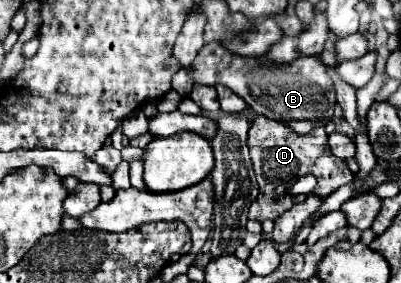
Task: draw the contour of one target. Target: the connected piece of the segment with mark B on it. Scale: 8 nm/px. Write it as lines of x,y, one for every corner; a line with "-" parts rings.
211,42
201,48
199,56
191,64
191,70
195,82
207,86
223,84
231,88
253,112
287,124
295,134
307,134
317,126
327,126
327,122
333,118
335,90
331,88
327,66
315,56
303,56
289,64
279,64
259,58
241,58
231,54
219,42

